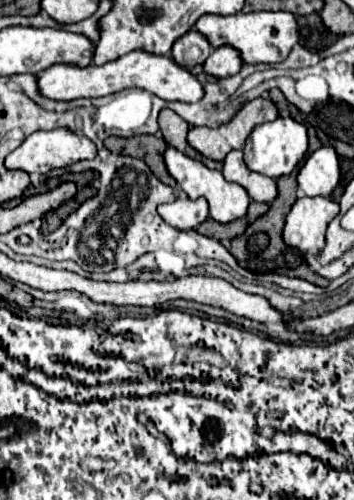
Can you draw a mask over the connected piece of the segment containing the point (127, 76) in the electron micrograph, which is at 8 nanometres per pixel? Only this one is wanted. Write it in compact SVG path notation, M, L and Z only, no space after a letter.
M132 51L128 55L122 55L106 65L88 65L84 69L72 67L72 65L52 65L52 69L44 69L44 73L38 75L38 91L42 97L52 101L72 101L80 97L102 97L116 91L124 91L130 87L138 87L144 91L150 91L152 95L164 99L164 101L182 101L182 103L194 103L200 101L204 95L202 83L188 73L188 69L174 63L172 57L162 55L150 55L142 51Z

